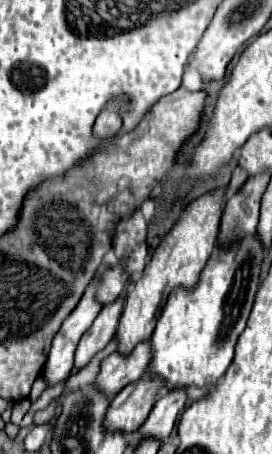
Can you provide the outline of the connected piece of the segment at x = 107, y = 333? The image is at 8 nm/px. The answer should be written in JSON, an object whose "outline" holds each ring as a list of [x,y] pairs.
{"outline":[[[126,292],[120,300],[104,306],[98,314],[98,318],[94,320],[94,324],[90,326],[90,330],[82,336],[78,348],[76,348],[76,358],[74,358],[74,368],[86,368],[92,358],[102,352],[106,348],[106,344],[114,338],[116,334],[116,326],[118,326],[118,316],[122,312],[122,302],[126,298]]]}

